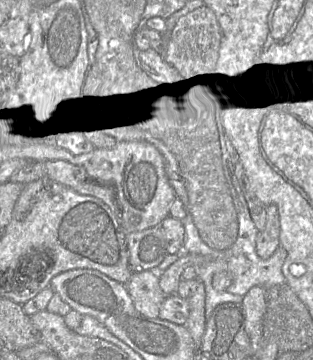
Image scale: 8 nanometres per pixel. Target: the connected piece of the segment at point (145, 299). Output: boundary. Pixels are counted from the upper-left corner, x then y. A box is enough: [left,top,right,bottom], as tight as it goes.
[126,269,166,318]

